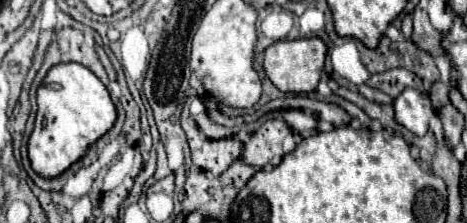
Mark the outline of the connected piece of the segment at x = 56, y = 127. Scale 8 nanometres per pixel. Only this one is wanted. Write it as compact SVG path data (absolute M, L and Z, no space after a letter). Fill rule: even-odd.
M77 62L55 64L37 88L37 118L27 144L33 170L43 178L63 174L113 126L115 118L115 104L111 102L107 88L89 68Z

